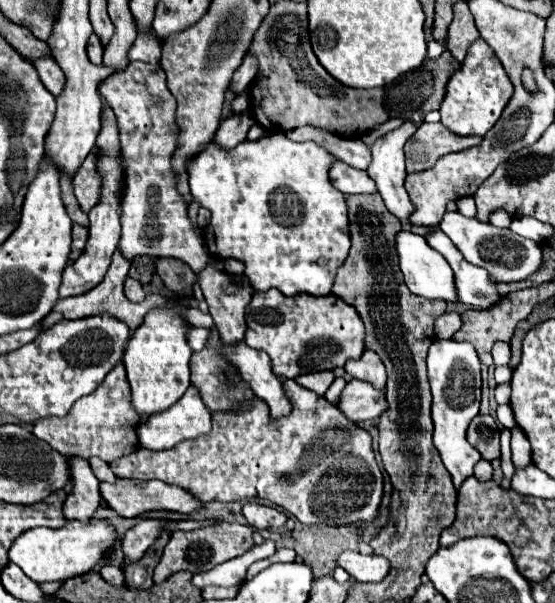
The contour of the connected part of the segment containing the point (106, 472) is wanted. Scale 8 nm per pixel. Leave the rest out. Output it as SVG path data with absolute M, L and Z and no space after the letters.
M91 457L91 459L89 459L89 465L91 465L91 471L95 473L95 477L97 477L99 481L107 481L107 483L117 481L117 477L115 477L115 473L111 471L109 463L105 463L103 459L99 459L99 457Z

